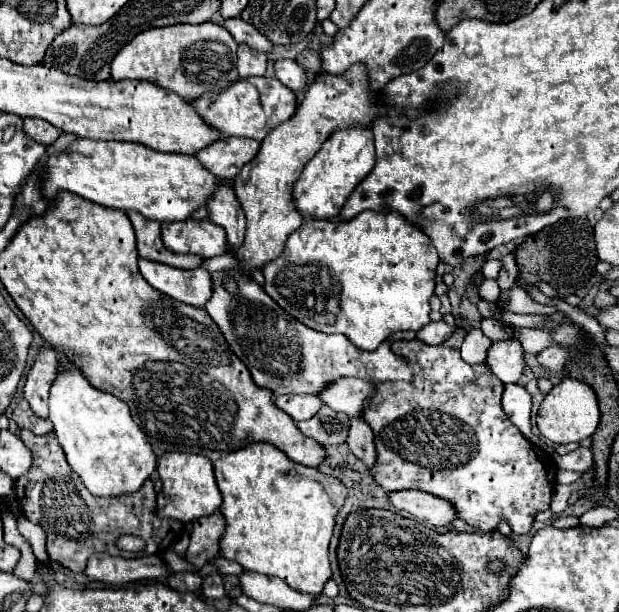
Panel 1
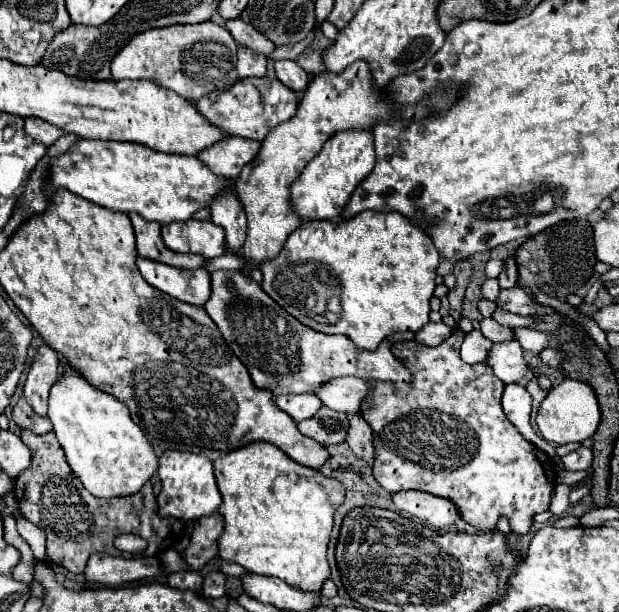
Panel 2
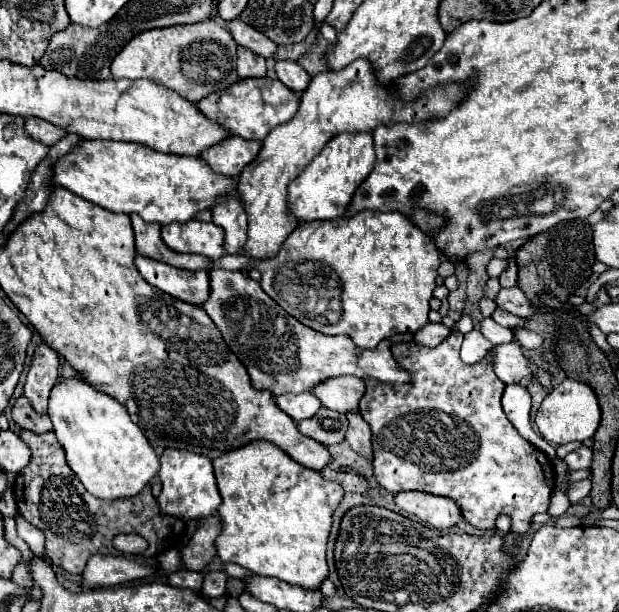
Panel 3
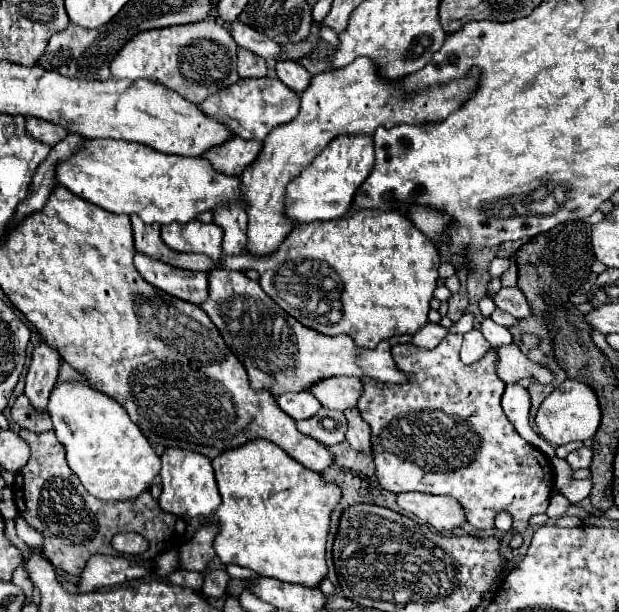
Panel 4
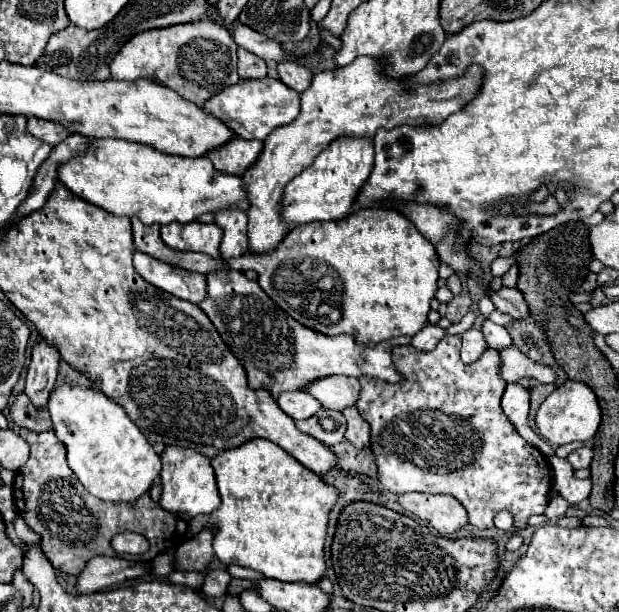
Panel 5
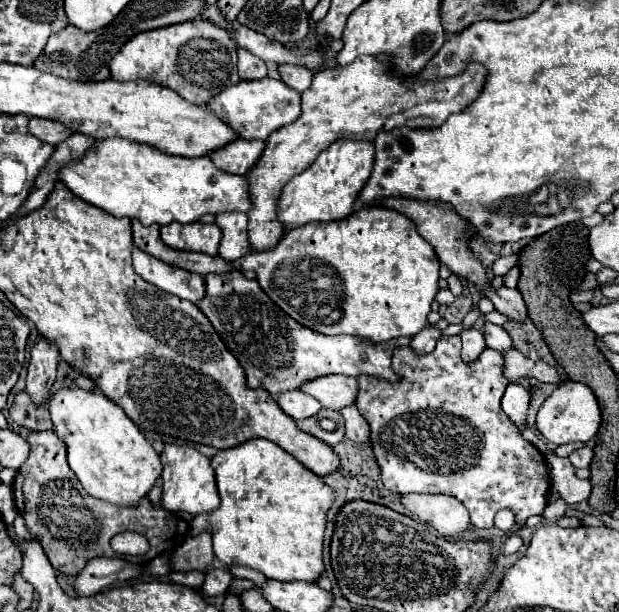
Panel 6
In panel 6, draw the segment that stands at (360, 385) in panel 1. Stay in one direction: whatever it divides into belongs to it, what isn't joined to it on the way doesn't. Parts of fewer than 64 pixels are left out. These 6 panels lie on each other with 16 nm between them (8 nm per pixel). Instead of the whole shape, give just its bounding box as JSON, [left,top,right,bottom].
[300,374,358,410]

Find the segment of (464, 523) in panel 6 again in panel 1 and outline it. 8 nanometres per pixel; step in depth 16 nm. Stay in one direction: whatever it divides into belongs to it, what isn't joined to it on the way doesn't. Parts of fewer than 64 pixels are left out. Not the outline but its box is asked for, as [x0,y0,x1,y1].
[388,490,458,528]

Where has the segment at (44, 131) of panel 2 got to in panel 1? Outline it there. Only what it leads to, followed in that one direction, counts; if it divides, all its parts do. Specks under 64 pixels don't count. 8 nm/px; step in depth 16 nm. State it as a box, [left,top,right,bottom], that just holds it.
[24,118,64,146]

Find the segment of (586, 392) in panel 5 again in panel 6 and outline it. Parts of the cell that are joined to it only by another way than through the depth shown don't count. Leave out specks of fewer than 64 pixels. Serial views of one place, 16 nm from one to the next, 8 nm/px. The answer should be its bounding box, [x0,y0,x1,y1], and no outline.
[536,380,600,446]

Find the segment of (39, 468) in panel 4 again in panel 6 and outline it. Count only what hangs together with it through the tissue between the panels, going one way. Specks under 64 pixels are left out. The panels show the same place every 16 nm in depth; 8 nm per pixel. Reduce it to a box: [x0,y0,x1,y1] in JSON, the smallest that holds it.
[12,428,188,576]

